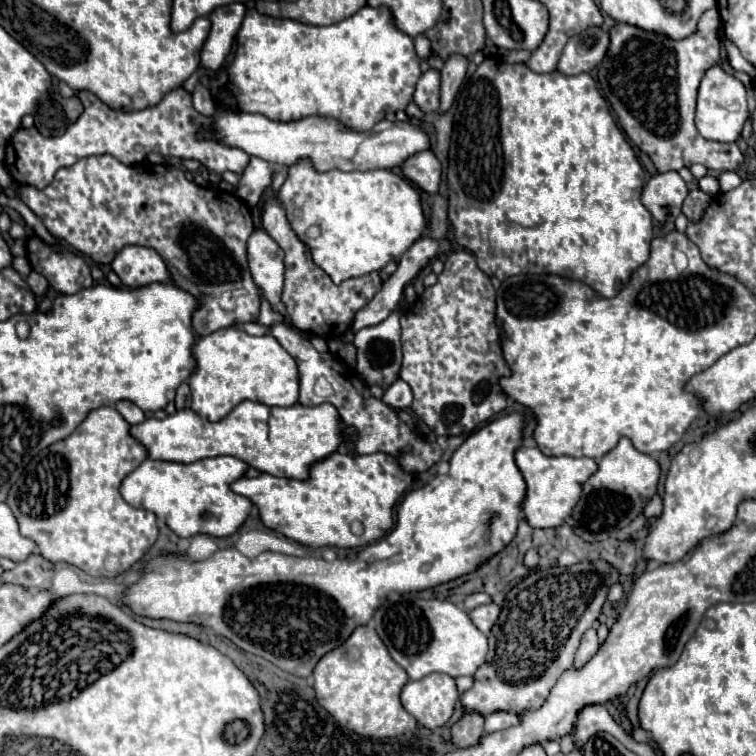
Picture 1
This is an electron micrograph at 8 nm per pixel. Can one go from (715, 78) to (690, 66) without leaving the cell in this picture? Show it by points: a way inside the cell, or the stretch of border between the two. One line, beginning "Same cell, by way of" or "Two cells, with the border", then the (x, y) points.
Two cells, with the border (719, 63), (709, 68), (701, 80), (696, 99), (695, 126), (699, 134), (707, 140), (722, 143), (739, 142)

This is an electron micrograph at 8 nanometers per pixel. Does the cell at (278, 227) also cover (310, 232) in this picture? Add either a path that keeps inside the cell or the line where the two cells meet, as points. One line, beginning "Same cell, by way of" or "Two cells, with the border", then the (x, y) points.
Two cells, with the border (274, 197), (285, 209), (287, 220), (297, 238), (309, 247), (313, 262), (321, 270), (324, 270), (334, 282)

